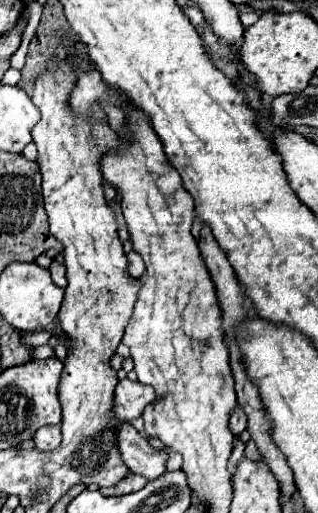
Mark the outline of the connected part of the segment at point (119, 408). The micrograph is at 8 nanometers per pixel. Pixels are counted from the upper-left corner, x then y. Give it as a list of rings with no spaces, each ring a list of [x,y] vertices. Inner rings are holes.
[[[120,379],[114,389],[114,413],[122,421],[132,421],[140,417],[144,407],[154,399],[156,395],[150,385],[142,385],[130,379]]]

